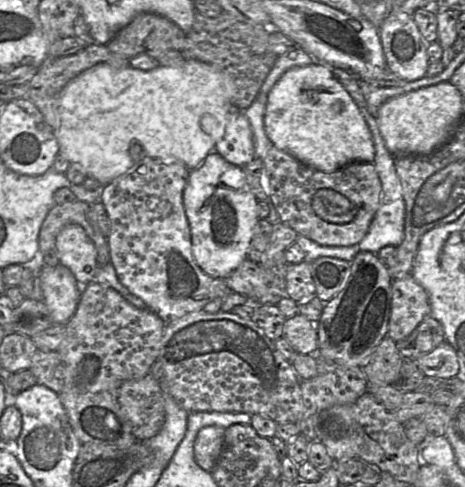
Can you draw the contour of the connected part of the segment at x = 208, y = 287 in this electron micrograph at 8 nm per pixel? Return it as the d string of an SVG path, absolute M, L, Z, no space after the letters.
M134 145L130 154L136 162L125 174L104 185L100 193L111 222L107 239L110 262L121 284L139 297L148 310L158 315L165 323L202 310L217 298L225 298L232 292L223 279L213 278L197 265L192 254L191 233L183 203L183 193L190 170L181 163L164 164L145 157L140 145Z

